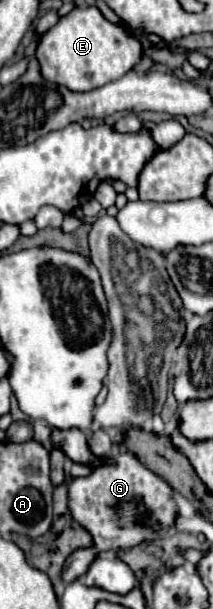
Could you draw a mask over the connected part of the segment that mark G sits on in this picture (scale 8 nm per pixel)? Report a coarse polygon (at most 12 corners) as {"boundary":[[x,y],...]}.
{"boundary":[[128,449],[68,489],[92,535],[62,571],[152,543],[176,521],[172,489]]}

